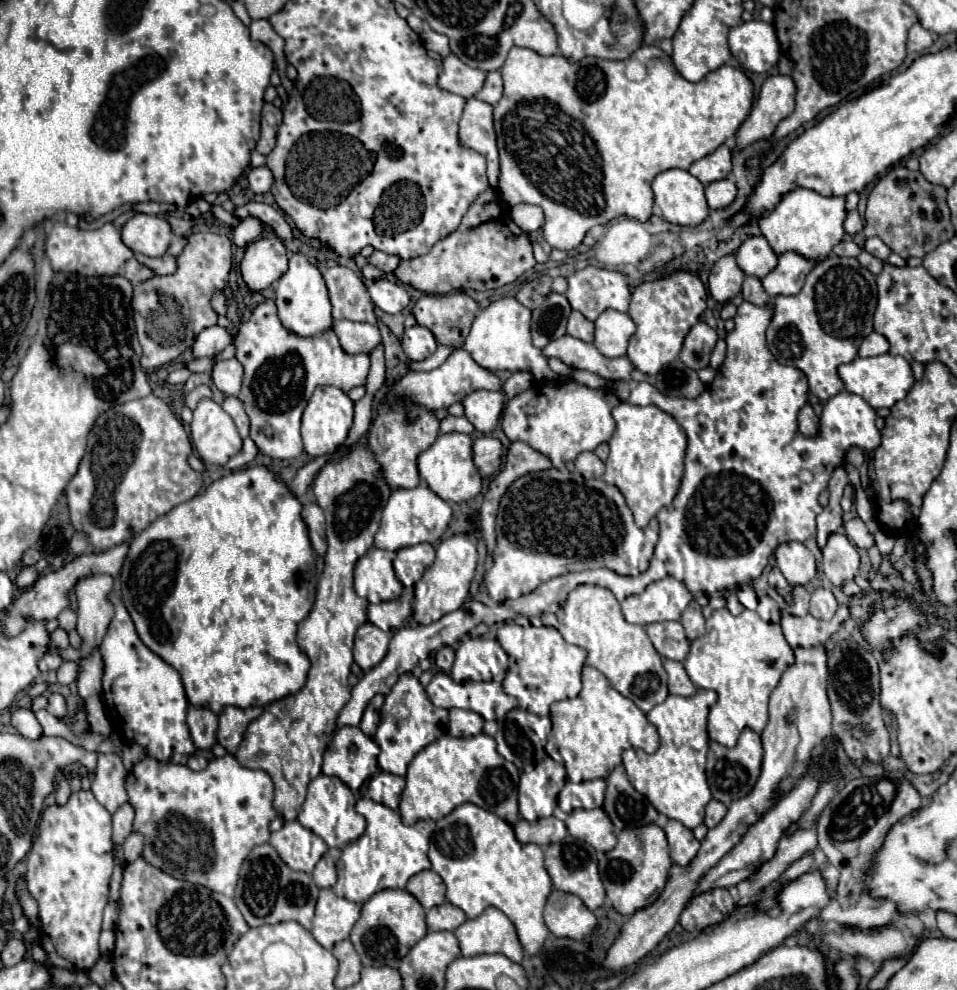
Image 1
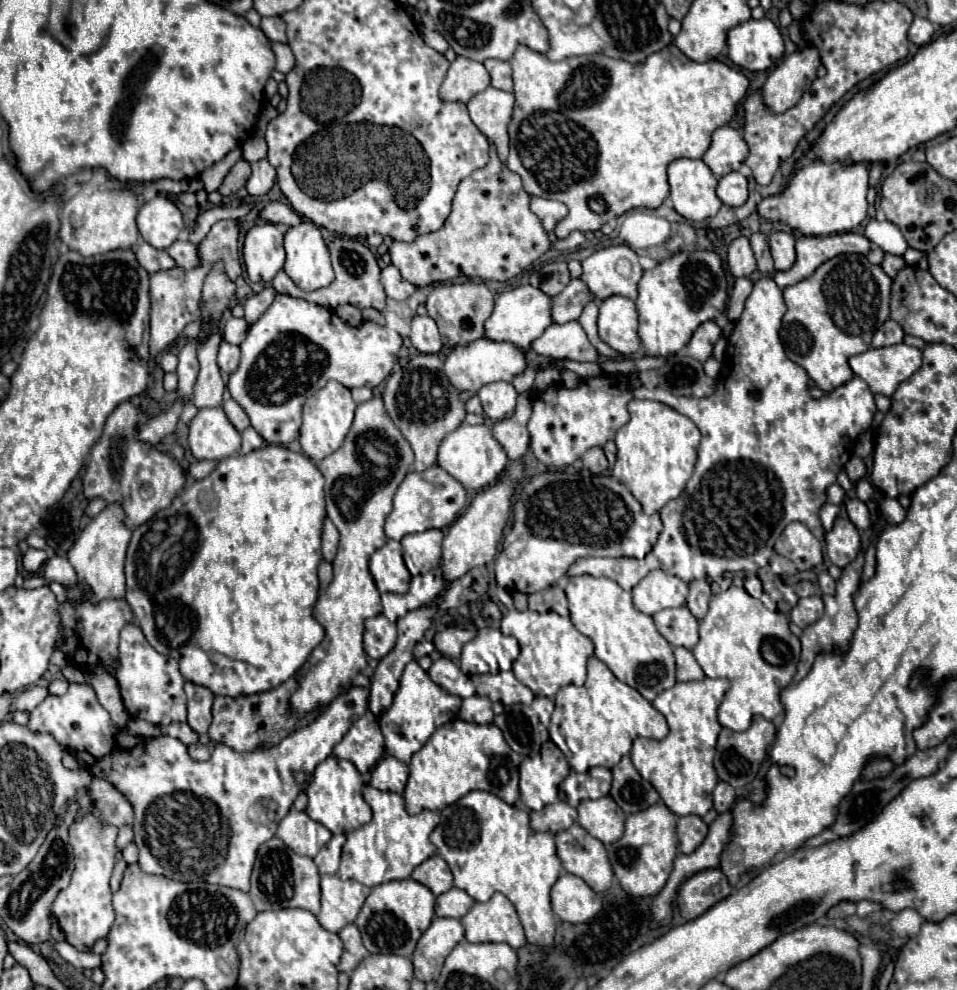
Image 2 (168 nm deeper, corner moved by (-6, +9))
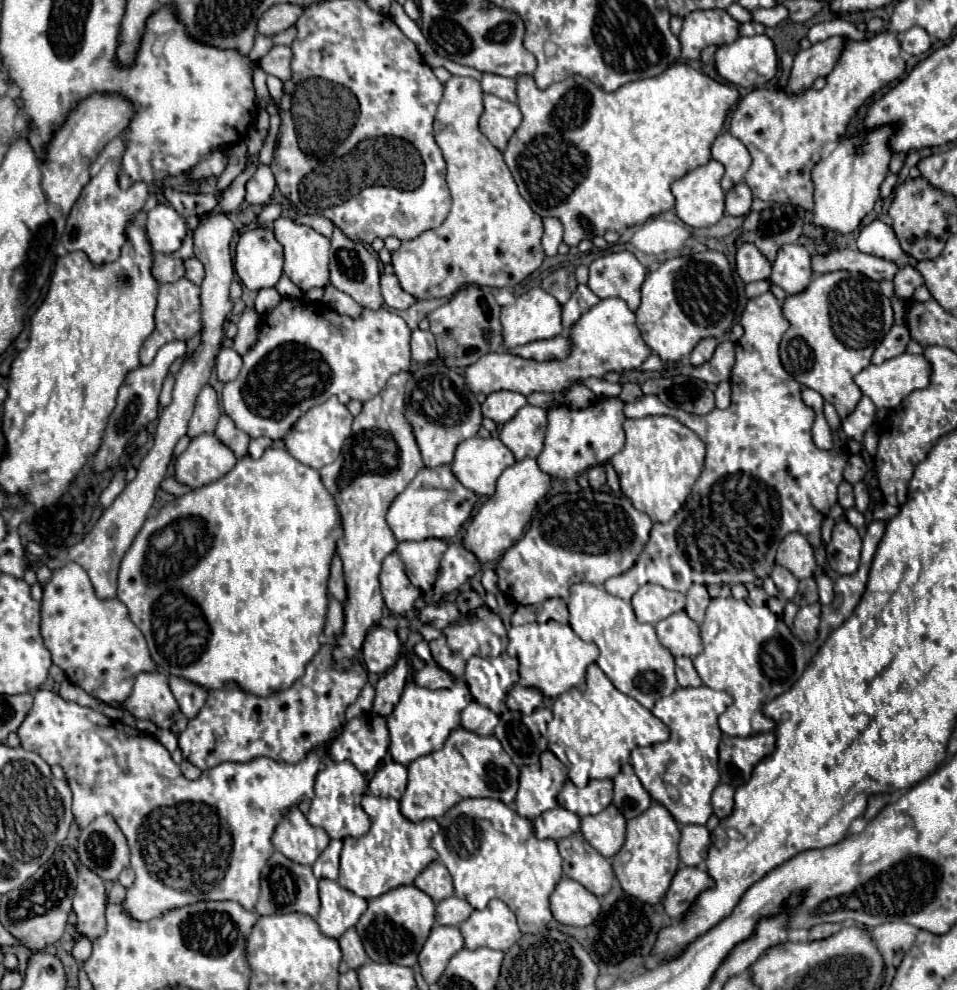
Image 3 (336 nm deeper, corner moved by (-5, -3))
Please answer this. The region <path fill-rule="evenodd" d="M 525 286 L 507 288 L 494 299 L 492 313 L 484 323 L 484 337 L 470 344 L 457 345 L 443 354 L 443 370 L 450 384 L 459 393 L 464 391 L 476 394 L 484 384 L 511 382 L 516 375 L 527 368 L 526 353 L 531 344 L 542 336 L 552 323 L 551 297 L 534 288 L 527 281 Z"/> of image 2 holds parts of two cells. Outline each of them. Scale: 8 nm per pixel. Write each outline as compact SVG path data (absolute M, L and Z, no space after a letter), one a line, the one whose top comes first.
M527 281L525 286L516 284L517 288L507 288L506 292L498 294L494 299L492 313L484 323L484 337L493 342L506 342L527 353L531 344L542 336L546 328L552 323L551 297L534 288Z
M486 337L474 340L470 344L457 345L457 347L452 347L443 354L445 376L459 393L469 391L476 394L484 384L501 381L511 382L528 365L526 353L523 350L506 342L493 342Z

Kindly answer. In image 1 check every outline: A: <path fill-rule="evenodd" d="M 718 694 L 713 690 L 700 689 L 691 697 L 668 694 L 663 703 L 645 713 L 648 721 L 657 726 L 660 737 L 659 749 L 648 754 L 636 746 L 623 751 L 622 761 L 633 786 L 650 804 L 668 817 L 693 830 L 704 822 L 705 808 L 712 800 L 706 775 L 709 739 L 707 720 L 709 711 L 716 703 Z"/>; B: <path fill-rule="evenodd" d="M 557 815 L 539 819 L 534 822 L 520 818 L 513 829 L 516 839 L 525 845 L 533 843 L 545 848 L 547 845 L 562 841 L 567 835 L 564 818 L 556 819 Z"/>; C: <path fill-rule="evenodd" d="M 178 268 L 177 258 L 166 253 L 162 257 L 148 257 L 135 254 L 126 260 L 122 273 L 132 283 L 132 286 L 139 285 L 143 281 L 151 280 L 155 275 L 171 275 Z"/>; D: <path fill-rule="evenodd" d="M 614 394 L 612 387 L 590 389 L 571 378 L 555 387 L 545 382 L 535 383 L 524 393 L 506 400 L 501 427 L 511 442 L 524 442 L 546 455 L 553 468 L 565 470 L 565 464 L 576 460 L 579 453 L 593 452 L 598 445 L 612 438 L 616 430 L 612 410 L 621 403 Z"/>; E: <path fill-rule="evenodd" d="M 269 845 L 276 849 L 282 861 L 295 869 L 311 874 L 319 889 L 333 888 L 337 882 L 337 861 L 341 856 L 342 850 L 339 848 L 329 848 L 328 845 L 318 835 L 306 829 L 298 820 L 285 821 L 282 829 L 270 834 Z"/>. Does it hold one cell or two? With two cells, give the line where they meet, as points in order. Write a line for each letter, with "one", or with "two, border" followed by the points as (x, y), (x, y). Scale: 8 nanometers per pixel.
A: one
B: one
C: two, border (135, 255), (139, 262), (145, 264), (155, 274)
D: one
E: two, border (329, 848), (315, 863), (311, 873)

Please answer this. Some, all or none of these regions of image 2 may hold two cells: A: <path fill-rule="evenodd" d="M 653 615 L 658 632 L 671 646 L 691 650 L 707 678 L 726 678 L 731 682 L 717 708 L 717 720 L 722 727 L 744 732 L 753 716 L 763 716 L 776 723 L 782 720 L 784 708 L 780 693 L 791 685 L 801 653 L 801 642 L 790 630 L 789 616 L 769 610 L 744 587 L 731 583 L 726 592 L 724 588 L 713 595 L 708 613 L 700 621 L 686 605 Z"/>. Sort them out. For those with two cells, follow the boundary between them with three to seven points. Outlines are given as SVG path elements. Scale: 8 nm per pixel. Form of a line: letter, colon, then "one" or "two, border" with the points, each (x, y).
A: two, border (699, 621), (698, 640), (691, 651)

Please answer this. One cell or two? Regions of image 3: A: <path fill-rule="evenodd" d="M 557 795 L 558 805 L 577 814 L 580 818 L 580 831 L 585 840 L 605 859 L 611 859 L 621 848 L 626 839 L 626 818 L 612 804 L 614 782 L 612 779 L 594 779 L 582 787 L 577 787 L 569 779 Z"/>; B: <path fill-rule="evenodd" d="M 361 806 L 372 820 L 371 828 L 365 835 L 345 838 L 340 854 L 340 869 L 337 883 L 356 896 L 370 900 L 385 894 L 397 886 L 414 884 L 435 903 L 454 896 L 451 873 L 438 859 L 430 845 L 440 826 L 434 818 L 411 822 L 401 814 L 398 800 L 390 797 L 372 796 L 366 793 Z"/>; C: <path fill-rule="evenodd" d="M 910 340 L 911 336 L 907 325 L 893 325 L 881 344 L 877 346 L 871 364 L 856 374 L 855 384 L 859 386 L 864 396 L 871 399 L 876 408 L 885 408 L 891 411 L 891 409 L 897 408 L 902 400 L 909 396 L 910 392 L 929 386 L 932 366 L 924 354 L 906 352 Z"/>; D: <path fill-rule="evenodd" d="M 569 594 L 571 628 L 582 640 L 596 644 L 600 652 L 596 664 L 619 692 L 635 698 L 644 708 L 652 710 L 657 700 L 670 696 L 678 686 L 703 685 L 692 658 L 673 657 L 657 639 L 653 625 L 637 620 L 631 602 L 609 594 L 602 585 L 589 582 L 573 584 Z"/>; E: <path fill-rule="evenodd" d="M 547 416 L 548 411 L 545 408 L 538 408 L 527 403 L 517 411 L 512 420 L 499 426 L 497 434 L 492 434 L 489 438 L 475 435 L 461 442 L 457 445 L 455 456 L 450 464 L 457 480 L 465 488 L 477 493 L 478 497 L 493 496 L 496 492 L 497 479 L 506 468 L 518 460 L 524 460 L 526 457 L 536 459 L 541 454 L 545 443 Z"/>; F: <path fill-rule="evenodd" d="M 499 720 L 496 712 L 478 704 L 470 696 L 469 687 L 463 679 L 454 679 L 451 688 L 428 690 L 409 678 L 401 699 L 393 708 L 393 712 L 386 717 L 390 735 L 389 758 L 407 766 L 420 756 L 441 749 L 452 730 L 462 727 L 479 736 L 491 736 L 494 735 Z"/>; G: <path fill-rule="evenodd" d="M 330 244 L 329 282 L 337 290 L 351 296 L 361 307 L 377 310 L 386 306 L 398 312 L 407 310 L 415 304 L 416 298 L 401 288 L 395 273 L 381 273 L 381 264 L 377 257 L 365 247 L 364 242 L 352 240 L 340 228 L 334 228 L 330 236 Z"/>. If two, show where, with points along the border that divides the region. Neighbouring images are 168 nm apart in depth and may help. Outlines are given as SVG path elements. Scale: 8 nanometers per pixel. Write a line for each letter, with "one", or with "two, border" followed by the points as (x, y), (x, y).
A: two, border (611, 804), (597, 813), (585, 815), (580, 819)
B: two, border (438, 859), (434, 859), (429, 863), (415, 877), (414, 883)
C: two, border (905, 350), (903, 353), (885, 359), (878, 364), (871, 363)
D: two, border (674, 657), (674, 672), (678, 685)
E: two, border (497, 434), (500, 441), (514, 455), (516, 460)
F: two, border (473, 700), (460, 712), (461, 726)
G: two, border (381, 273), (379, 275), (379, 291), (385, 305)

